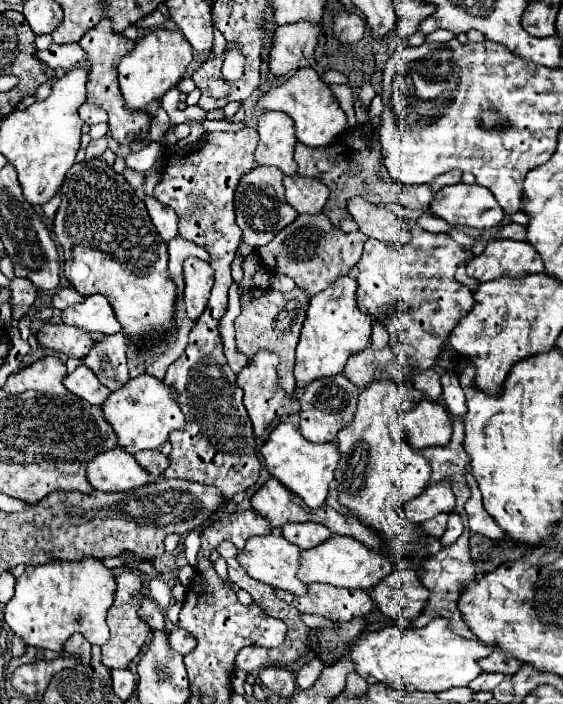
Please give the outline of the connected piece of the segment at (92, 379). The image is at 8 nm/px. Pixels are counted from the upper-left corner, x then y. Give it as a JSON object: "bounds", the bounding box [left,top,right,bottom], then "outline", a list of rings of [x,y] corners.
{"bounds":[63,364,111,406],"outline":[[[85,364],[77,366],[75,372],[67,374],[63,378],[63,386],[67,390],[71,390],[73,394],[77,394],[79,398],[87,400],[89,404],[97,404],[97,406],[101,406],[105,402],[105,398],[111,394],[109,388],[103,386],[99,382],[99,378]]]}

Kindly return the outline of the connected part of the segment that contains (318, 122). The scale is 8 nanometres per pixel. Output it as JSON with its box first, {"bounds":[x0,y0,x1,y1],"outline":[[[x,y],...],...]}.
{"bounds":[259,68,347,146],"outline":[[[301,68],[291,74],[281,86],[271,88],[267,94],[259,98],[259,108],[263,110],[281,110],[289,114],[295,122],[295,136],[305,146],[327,146],[331,144],[347,126],[347,118],[331,88],[317,76],[313,68]]]}

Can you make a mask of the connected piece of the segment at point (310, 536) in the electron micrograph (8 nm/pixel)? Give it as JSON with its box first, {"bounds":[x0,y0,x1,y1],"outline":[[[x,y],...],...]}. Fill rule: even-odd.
{"bounds":[283,522,331,550],"outline":[[[303,522],[303,524],[289,524],[283,526],[283,536],[291,542],[297,544],[301,550],[309,550],[331,538],[331,530],[317,524],[317,522]]]}

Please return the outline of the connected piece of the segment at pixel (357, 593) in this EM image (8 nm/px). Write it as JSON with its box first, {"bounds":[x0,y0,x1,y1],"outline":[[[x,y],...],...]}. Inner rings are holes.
{"bounds":[275,584,375,622],"outline":[[[309,584],[305,596],[293,596],[285,590],[275,590],[277,598],[295,606],[299,612],[319,614],[329,620],[347,622],[359,616],[367,616],[375,606],[363,590],[339,590],[329,584]]]}

